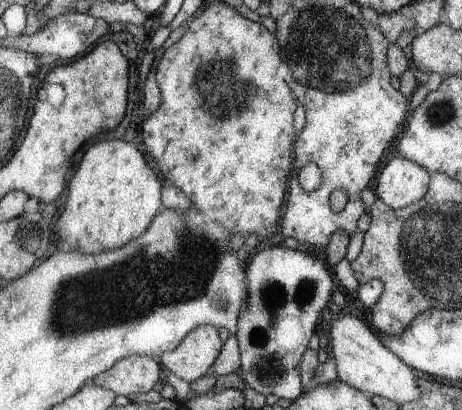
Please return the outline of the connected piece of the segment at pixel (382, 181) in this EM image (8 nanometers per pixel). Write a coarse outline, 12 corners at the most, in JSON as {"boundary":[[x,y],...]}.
{"boundary":[[391,155],[376,196],[394,209],[426,196],[430,172]]}

